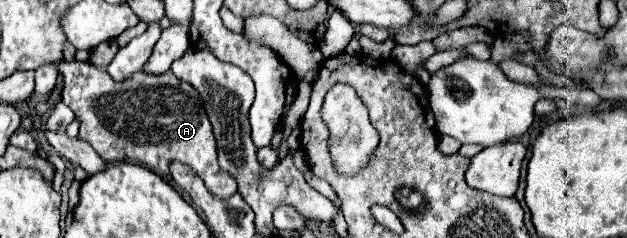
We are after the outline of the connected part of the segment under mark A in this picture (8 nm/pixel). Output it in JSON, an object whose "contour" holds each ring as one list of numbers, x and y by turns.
{"contour":[[61,62,59,72,63,74,61,102,79,118,79,138,87,140,107,164,139,164,171,182,169,166,177,160,189,164,213,196,225,200,237,192,233,178,217,166,211,124,191,84,179,80,173,72,149,74,143,70,125,82,113,82,105,70,89,62]]}

